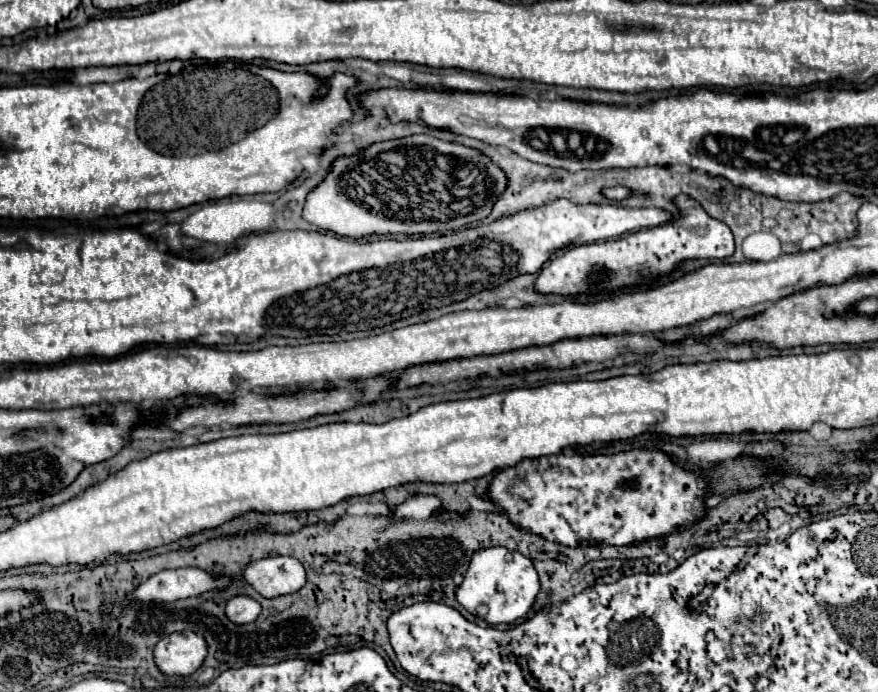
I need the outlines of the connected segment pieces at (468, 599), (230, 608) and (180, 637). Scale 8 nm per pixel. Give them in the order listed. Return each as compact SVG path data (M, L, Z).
M490 547L474 553L464 583L456 591L456 599L466 611L484 619L488 625L508 625L530 611L538 591L538 573L528 557L506 547Z
M246 595L232 597L226 603L226 617L236 625L246 625L246 623L254 621L258 615L260 615L260 605Z
M172 633L154 647L154 663L164 675L192 675L204 661L208 649L196 633Z

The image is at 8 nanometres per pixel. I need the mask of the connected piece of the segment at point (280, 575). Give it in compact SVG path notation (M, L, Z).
M266 557L246 567L244 579L262 597L274 599L300 591L306 583L306 571L294 557Z

